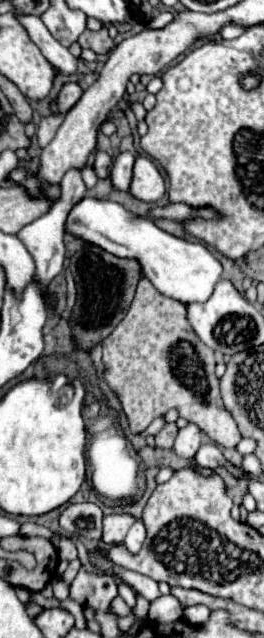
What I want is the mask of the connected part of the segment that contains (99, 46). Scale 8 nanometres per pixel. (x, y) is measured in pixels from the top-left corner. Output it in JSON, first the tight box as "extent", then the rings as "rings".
{"extent":[77,28,113,54],"rings":[[[101,28],[99,32],[85,30],[77,42],[79,42],[81,48],[91,48],[95,54],[105,54],[105,52],[109,52],[111,46],[113,46],[113,40],[109,38],[107,28]]]}

